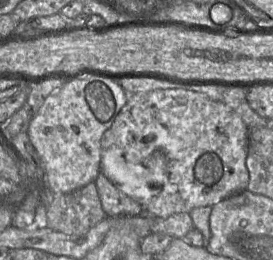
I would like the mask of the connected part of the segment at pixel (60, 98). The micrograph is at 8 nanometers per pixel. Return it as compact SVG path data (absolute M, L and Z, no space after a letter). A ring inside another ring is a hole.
M94 75L64 82L45 99L38 112L31 118L27 134L39 155L46 175L47 198L48 194L69 193L95 182L101 172L101 138L112 126L128 99L129 94L117 81Z

